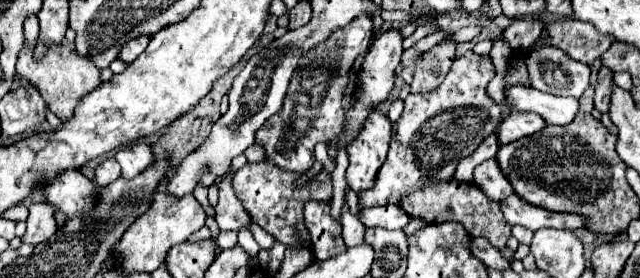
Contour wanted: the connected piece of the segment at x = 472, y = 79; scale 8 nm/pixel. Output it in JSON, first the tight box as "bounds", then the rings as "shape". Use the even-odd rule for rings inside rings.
{"bounds":[360,51,504,207],"shape":[[[466,51],[452,63],[446,79],[428,93],[410,93],[404,99],[404,113],[398,119],[398,137],[392,137],[388,157],[378,171],[376,185],[360,193],[360,207],[398,203],[402,197],[424,185],[452,181],[460,159],[472,155],[478,145],[494,133],[504,109],[486,93],[496,71],[488,55]]]}

